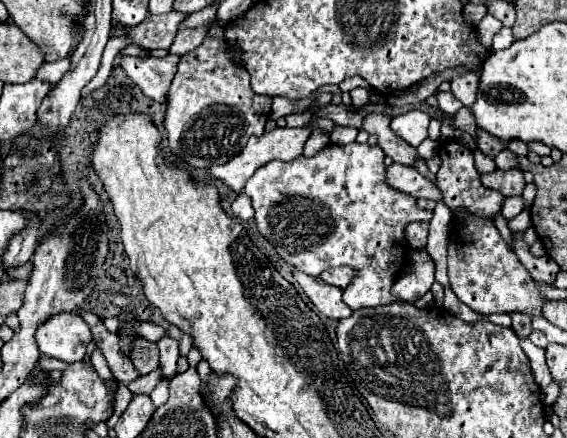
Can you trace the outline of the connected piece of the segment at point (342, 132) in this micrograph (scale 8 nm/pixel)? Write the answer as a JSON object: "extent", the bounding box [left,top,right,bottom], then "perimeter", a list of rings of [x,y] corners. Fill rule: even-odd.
{"extent":[330,126,358,144],"perimeter":[[[336,126],[334,132],[330,134],[330,142],[332,144],[350,144],[354,142],[358,136],[358,128],[354,126]]]}

